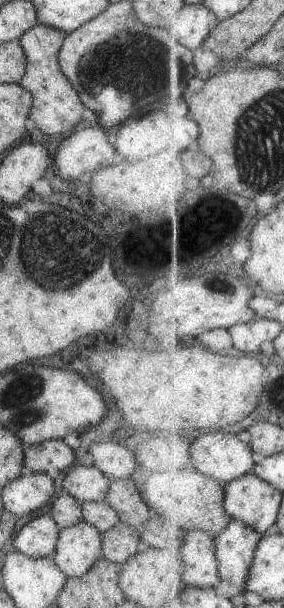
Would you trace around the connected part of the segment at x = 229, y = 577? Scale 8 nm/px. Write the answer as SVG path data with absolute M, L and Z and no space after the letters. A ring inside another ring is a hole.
M233 518L216 537L219 572L223 580L237 585L244 592L253 567L253 559L261 533L242 520Z

